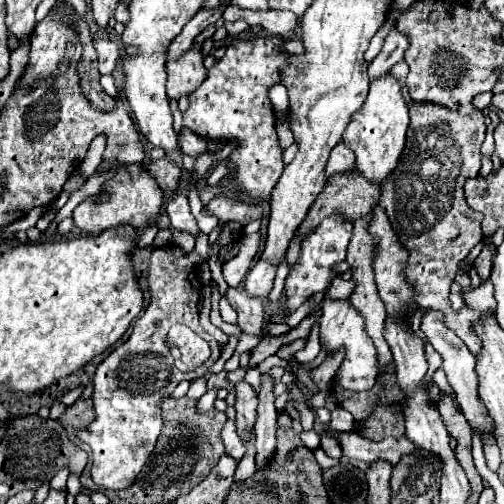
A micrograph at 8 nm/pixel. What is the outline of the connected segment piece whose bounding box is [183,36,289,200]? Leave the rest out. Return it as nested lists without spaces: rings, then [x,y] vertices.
[[[251,36],[251,38],[233,40],[225,56],[213,64],[203,84],[195,92],[189,94],[189,108],[183,112],[183,126],[193,130],[195,134],[207,140],[225,140],[225,142],[239,140],[241,142],[239,148],[235,148],[229,156],[231,164],[235,166],[235,184],[241,192],[257,200],[269,198],[271,190],[275,188],[283,172],[279,138],[275,132],[275,116],[273,116],[271,102],[267,98],[267,90],[269,86],[281,82],[281,68],[287,64],[287,58],[289,58],[289,54],[279,50],[279,46],[285,44],[285,40],[287,38],[277,38],[277,36]]]

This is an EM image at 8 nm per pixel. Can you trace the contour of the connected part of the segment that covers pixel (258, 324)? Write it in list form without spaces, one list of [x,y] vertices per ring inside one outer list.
[[[237,288],[227,290],[227,300],[239,314],[239,328],[247,334],[259,334],[265,326],[265,310],[259,298],[251,298]]]

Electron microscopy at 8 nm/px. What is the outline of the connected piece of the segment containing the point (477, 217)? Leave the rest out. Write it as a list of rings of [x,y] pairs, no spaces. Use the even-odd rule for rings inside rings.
[[[405,61],[393,66],[391,74],[399,80],[402,93],[409,100],[409,138],[403,150],[403,158],[395,168],[395,174],[387,178],[381,186],[379,206],[385,210],[399,242],[409,252],[409,262],[405,266],[405,276],[413,282],[415,302],[421,308],[441,310],[445,314],[445,324],[459,334],[471,354],[479,354],[479,336],[473,332],[473,322],[479,320],[481,312],[459,310],[453,312],[449,302],[451,284],[459,270],[459,262],[471,252],[475,244],[483,240],[481,220],[483,214],[471,210],[465,202],[463,184],[479,174],[481,166],[481,144],[485,140],[483,112],[469,116],[455,114],[445,106],[435,106],[433,102],[415,102],[409,98],[406,85],[409,67]]]

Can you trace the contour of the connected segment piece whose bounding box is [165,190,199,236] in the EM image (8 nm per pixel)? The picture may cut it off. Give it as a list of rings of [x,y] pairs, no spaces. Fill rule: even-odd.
[[[179,190],[175,192],[169,202],[167,202],[167,208],[165,208],[169,220],[171,220],[171,226],[177,228],[177,230],[187,230],[191,232],[193,236],[197,236],[199,228],[197,228],[197,222],[189,210],[189,202],[187,202],[187,196]]]

